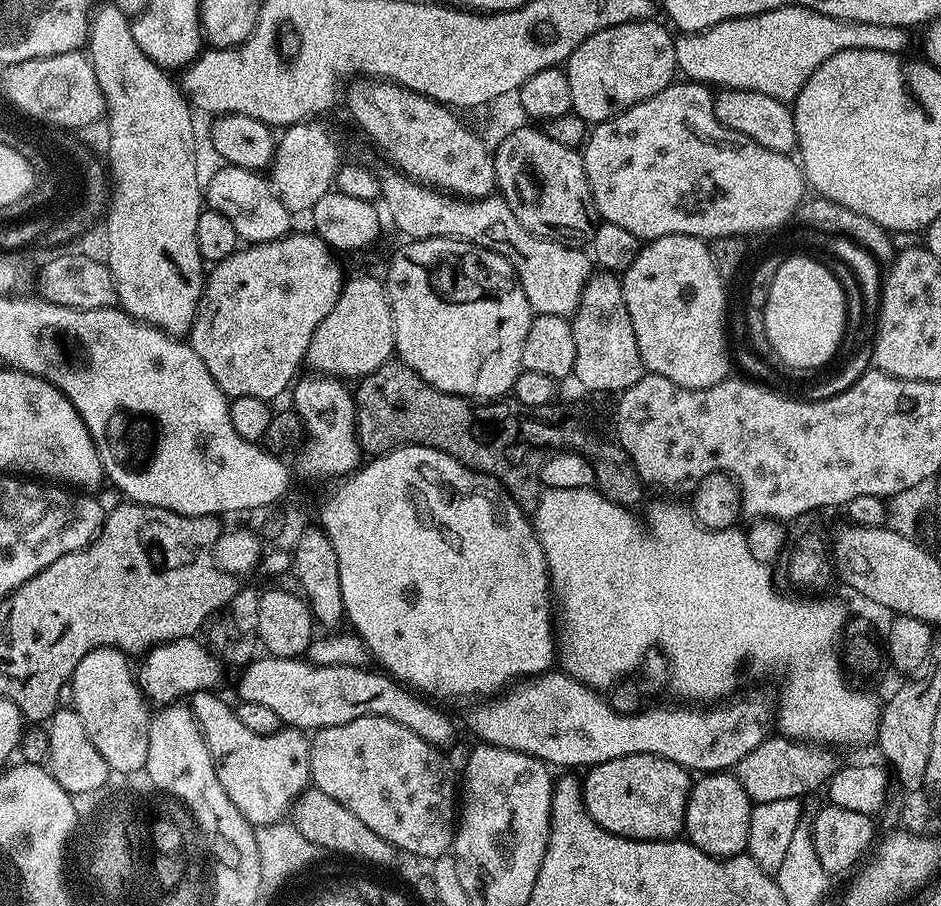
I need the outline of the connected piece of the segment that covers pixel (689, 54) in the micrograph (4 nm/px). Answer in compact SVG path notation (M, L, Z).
M790 2L762 14L718 22L705 32L677 35L676 67L692 82L707 82L721 89L754 90L758 94L770 94L770 98L792 102L810 74L814 74L826 58L834 58L834 54L842 50L882 50L900 54L908 44L908 36L903 28L839 20Z

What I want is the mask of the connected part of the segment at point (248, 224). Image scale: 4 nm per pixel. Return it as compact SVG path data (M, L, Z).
M223 165L206 184L206 200L209 207L229 217L237 237L246 244L280 240L293 229L293 213L281 202L274 187L261 173L253 169Z

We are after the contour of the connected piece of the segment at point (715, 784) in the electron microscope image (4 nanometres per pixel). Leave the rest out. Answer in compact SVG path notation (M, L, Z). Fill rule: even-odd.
M731 771L701 775L688 795L688 817L684 820L688 843L711 856L727 858L741 855L748 846L752 805L746 790L742 790L742 782L738 782Z

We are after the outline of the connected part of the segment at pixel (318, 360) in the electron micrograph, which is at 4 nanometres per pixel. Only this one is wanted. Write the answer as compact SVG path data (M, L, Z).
M360 276L357 280L349 279L344 285L343 292L334 310L322 318L318 330L314 330L314 338L308 347L306 364L313 373L337 378L363 378L369 376L374 370L389 363L393 359L396 350L396 331L394 330L394 318L392 307L388 301L388 289L383 279L375 280L372 276Z

